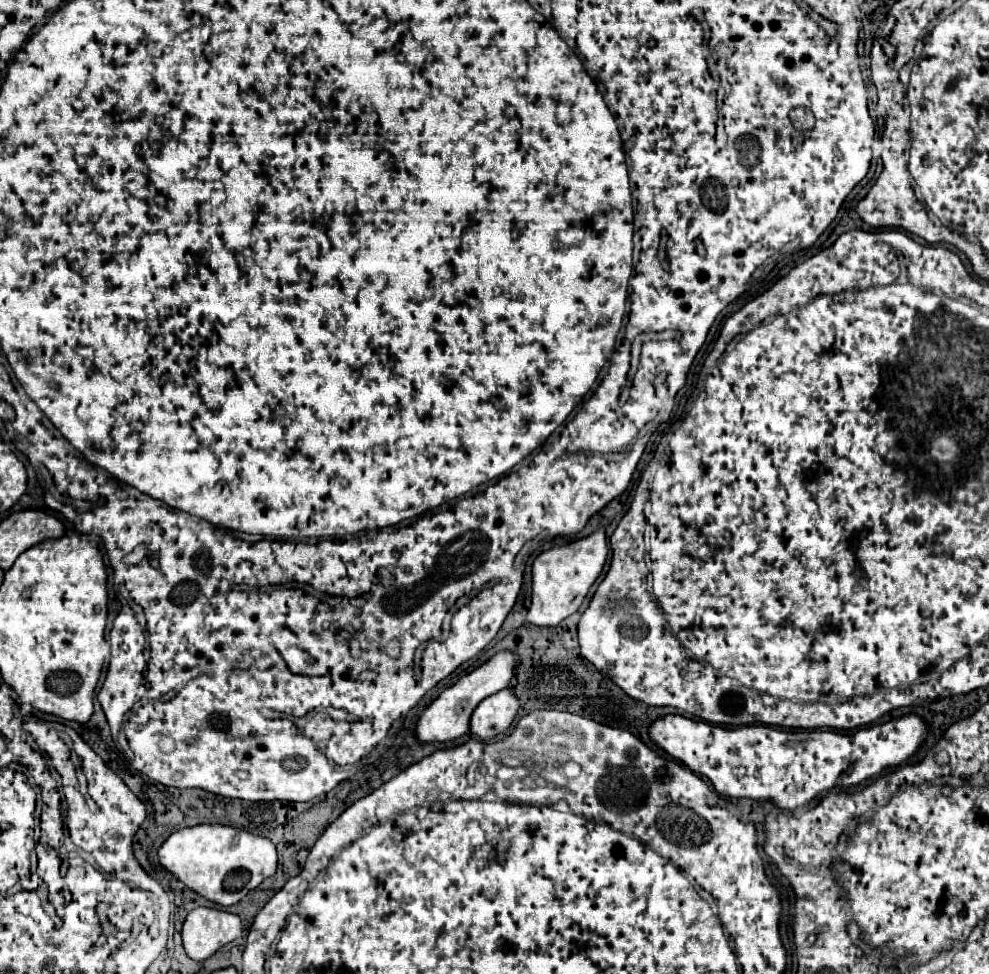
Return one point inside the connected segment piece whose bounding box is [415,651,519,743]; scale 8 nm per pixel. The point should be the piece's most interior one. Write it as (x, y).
(447, 718)

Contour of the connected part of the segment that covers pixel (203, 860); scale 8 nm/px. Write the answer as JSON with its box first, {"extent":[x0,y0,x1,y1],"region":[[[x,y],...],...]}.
{"extent":[159,823,277,907],"region":[[[213,823],[173,831],[159,847],[159,863],[195,893],[229,907],[277,871],[277,851],[267,837]]]}

